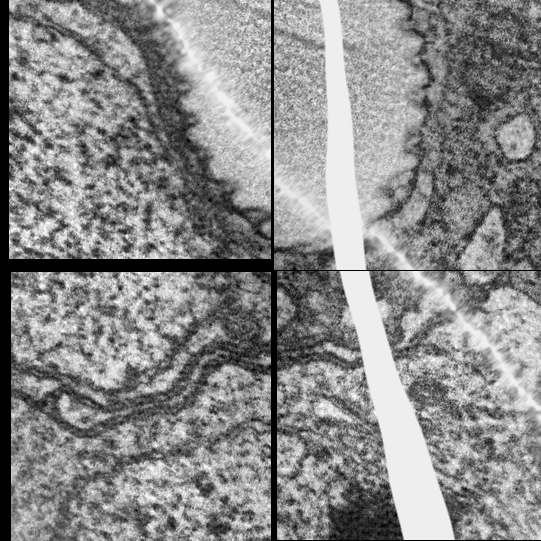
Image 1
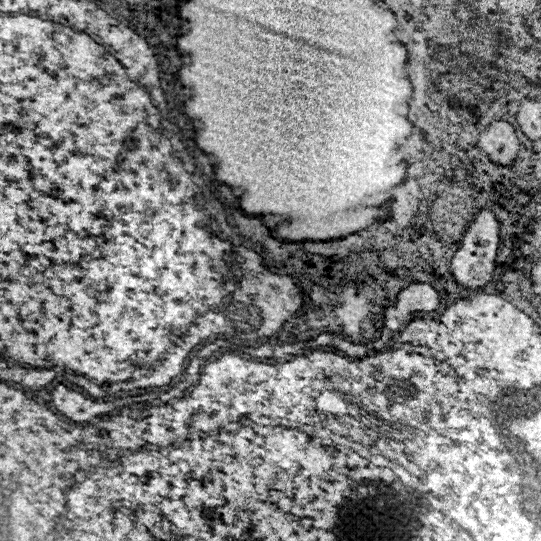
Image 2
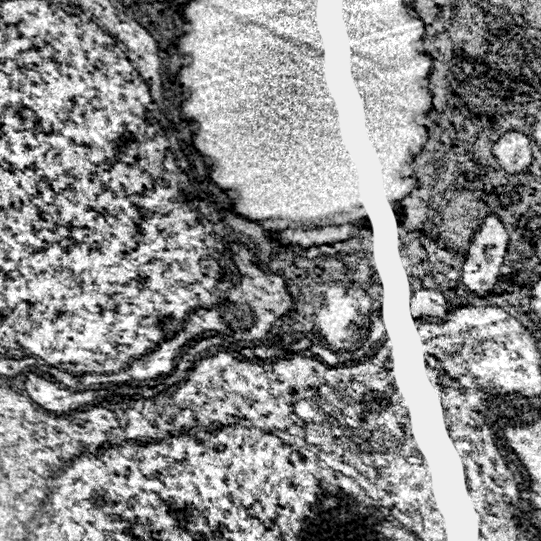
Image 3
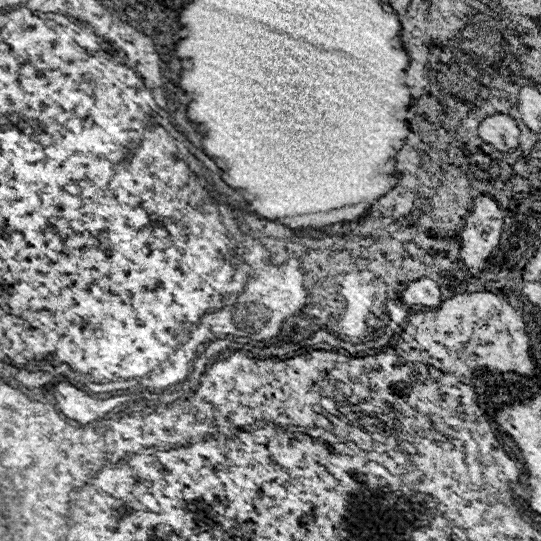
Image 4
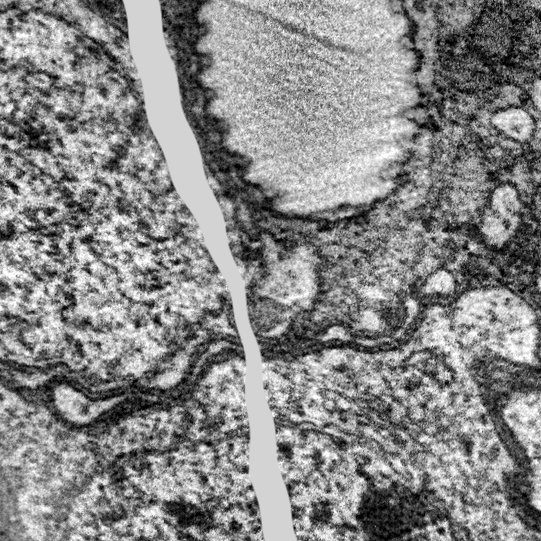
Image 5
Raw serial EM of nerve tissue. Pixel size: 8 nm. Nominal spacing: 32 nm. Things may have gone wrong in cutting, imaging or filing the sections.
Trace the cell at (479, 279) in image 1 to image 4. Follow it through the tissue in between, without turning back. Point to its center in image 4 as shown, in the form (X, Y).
(484, 227)

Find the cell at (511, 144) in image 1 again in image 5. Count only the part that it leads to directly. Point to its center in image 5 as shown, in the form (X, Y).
(517, 123)

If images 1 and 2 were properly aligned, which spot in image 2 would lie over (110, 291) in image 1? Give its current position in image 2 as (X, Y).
(108, 282)

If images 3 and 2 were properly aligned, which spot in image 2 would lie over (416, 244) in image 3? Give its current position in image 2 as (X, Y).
(405, 237)

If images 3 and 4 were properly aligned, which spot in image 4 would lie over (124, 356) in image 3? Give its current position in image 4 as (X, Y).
(144, 362)

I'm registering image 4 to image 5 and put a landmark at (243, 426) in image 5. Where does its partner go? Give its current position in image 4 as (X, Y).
(254, 423)

